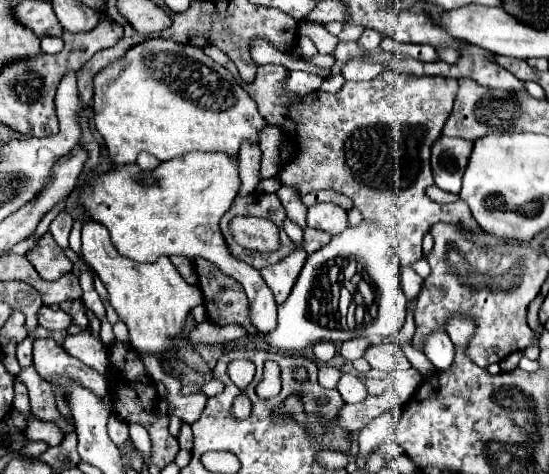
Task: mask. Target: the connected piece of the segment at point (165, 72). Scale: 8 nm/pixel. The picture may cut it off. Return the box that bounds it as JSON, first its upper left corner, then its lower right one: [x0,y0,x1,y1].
[91,38,267,166]

